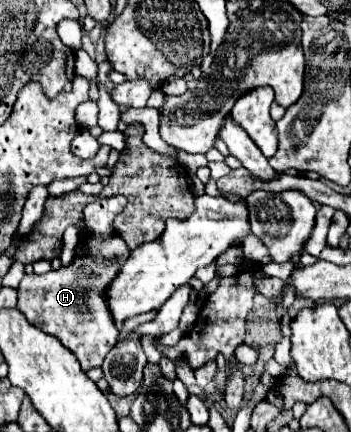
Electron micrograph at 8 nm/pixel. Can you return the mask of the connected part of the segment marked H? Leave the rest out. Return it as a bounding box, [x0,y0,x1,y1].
[17,195,131,371]

